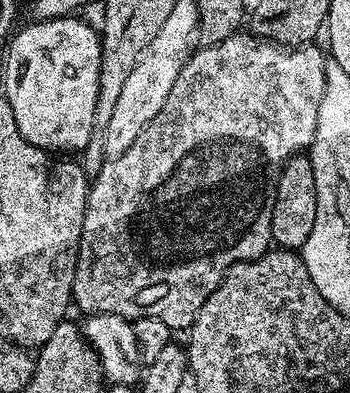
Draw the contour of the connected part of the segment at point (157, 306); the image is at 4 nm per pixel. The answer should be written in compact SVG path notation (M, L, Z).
M236 35L208 44L208 49L196 48L185 63L181 75L177 75L177 83L173 83L173 91L169 91L169 99L163 110L149 123L149 127L137 139L123 157L116 158L111 169L107 169L99 177L99 182L90 186L87 195L87 214L83 224L85 238L85 264L78 270L75 279L73 301L84 309L84 314L117 315L128 319L150 319L160 321L168 330L190 330L195 318L202 311L204 303L211 298L211 292L222 283L227 272L240 265L242 261L255 261L268 252L272 244L271 224L273 223L273 207L275 192L288 159L310 150L315 143L317 117L321 111L321 99L325 95L325 75L328 58L318 49L318 44L284 47L274 41L265 41L254 35Z

